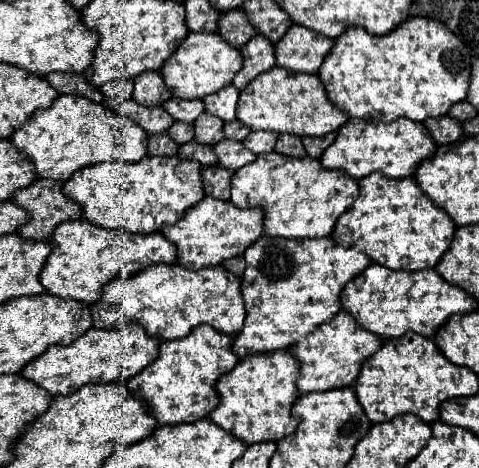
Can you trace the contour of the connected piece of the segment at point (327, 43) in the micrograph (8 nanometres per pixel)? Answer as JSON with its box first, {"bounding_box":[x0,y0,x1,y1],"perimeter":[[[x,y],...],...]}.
{"bounding_box":[275,25,333,73],"perimeter":[[[291,25],[291,31],[287,31],[275,45],[277,65],[289,71],[317,73],[331,47],[333,39],[327,39],[307,27]]]}

